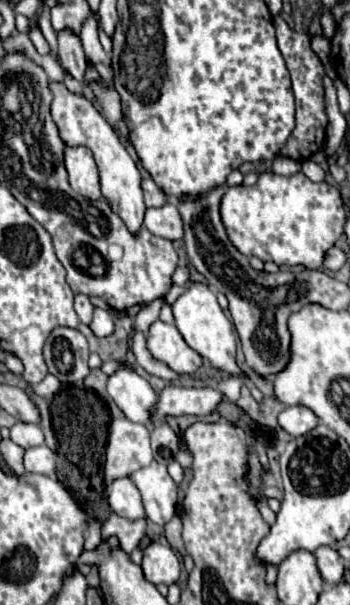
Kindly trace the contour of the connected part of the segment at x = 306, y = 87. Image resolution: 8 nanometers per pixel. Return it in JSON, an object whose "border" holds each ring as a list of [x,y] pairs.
{"border":[[[273,16],[273,26],[277,34],[277,46],[285,58],[289,76],[291,76],[291,88],[295,94],[295,128],[291,136],[287,138],[285,146],[281,148],[281,156],[289,156],[293,160],[307,160],[313,152],[319,152],[319,148],[325,146],[325,128],[327,128],[327,114],[325,114],[325,100],[323,100],[323,64],[317,58],[317,54],[311,50],[311,34],[299,34],[287,26],[287,22],[281,16]]]}

